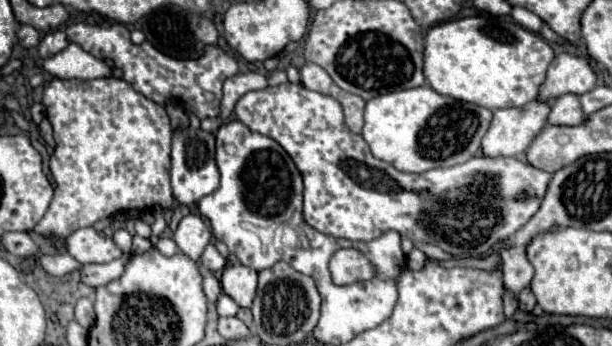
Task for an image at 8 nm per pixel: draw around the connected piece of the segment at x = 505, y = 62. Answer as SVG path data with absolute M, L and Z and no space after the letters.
M465 17L433 25L425 33L423 49L423 73L427 83L441 95L469 101L487 109L521 107L531 99L537 99L539 87L545 83L547 67L553 59L553 49L537 33L531 33L517 25L511 17Z

